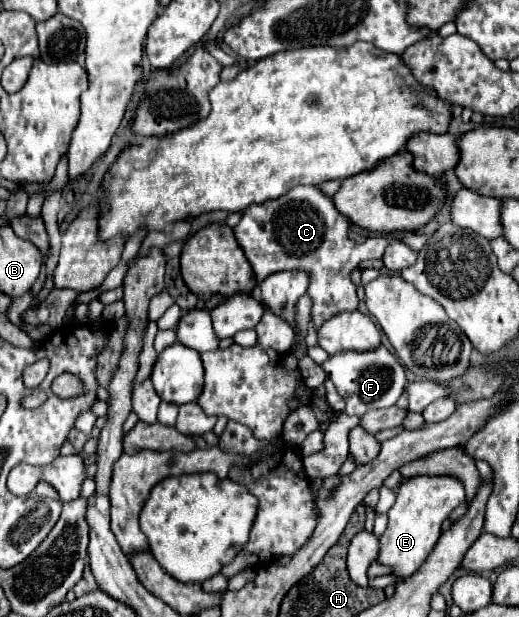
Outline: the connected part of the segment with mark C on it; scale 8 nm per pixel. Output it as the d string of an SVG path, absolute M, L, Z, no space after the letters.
M297 185L275 201L247 207L241 221L233 227L233 233L257 281L263 281L271 273L293 269L301 269L309 275L309 297L313 299L311 315L319 327L321 321L327 321L327 317L335 313L357 309L357 287L351 281L351 271L359 261L379 259L389 245L389 239L383 237L357 243L349 237L349 227L349 217L337 211L333 199L327 197L321 187Z

